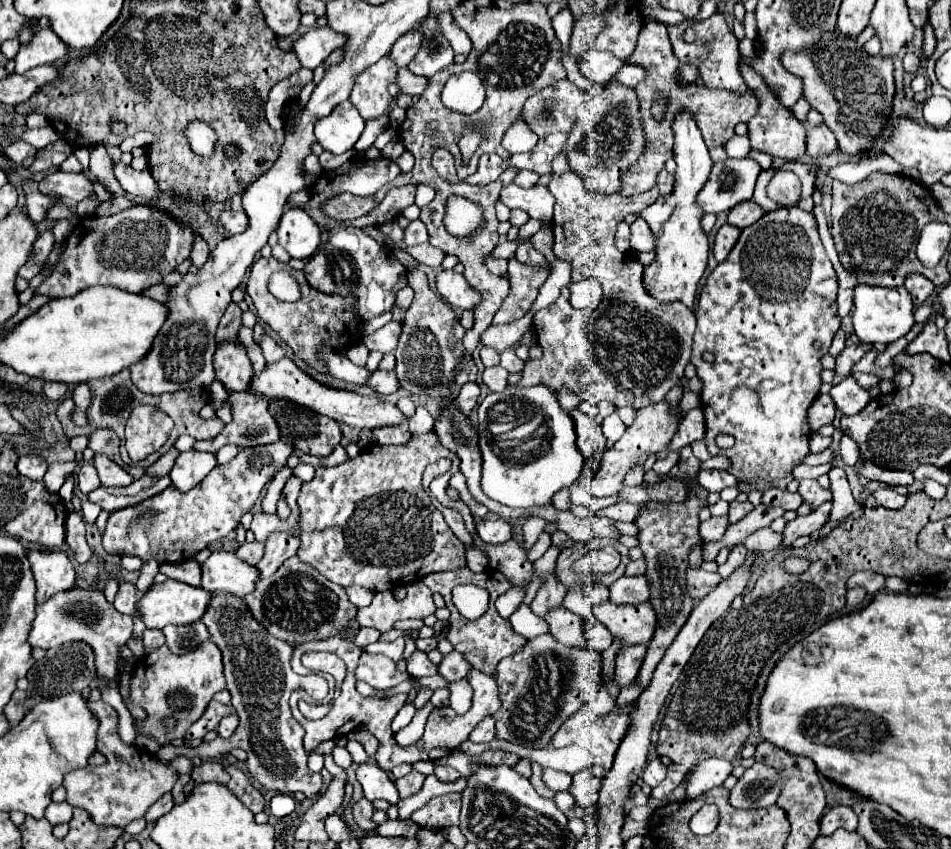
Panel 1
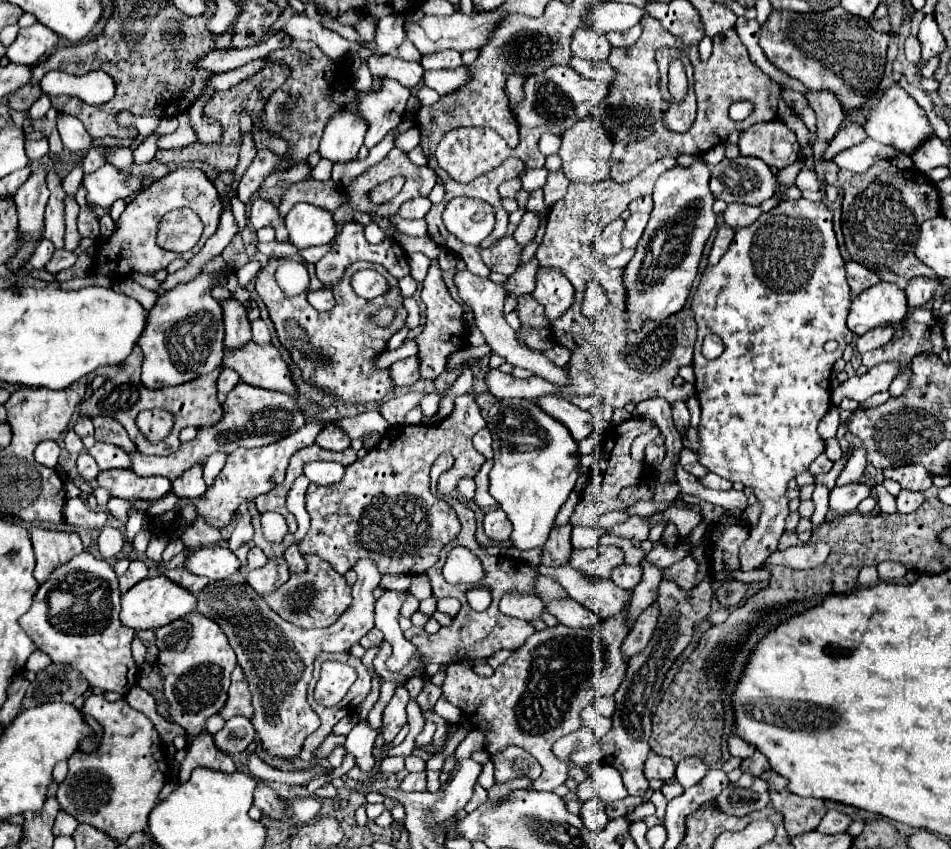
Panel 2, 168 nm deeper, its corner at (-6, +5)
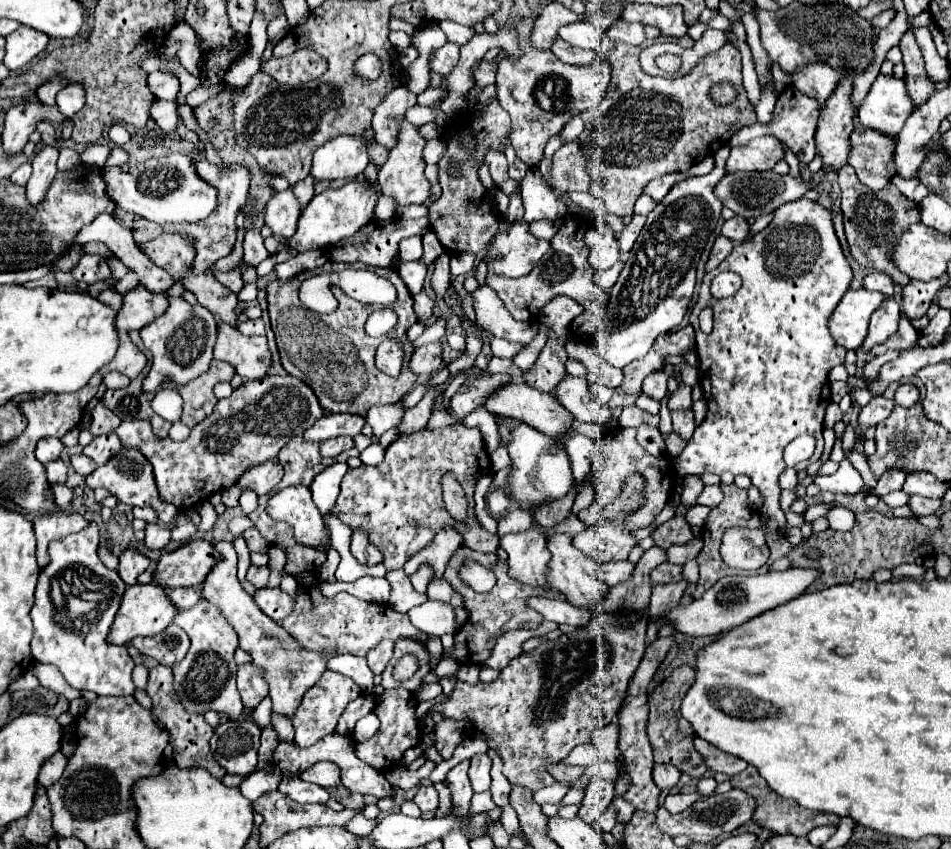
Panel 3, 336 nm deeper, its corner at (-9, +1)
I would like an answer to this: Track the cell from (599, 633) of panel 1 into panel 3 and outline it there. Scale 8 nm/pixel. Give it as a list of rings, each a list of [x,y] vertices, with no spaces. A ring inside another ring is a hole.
[[[529,596],[525,600],[525,604],[533,610],[537,610],[545,620],[551,620],[555,624],[585,626],[591,620],[589,612],[575,608],[567,600],[553,600],[553,598],[545,598],[545,596]]]

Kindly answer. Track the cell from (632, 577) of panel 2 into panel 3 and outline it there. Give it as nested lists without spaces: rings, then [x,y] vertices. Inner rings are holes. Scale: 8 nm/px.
[[[611,560],[599,566],[599,580],[607,586],[615,586],[621,580],[627,580],[629,572],[633,572],[633,564],[629,560]]]

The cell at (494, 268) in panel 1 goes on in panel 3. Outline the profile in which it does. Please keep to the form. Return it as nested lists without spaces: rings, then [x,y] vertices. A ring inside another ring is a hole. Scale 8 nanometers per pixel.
[[[527,222],[501,224],[487,250],[489,274],[505,274],[509,278],[525,276],[551,248],[549,240],[535,238]]]

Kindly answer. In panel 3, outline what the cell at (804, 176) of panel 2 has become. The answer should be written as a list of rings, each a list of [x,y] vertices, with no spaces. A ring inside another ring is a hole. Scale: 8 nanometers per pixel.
[[[787,86],[779,98],[777,98],[777,104],[775,104],[775,112],[773,112],[773,120],[771,124],[763,126],[763,124],[753,124],[753,126],[745,126],[741,128],[731,140],[729,140],[729,146],[741,146],[741,144],[747,144],[747,140],[751,138],[757,138],[757,136],[765,136],[765,134],[771,134],[779,140],[783,140],[795,156],[805,156],[805,160],[809,162],[813,156],[815,156],[815,144],[813,144],[813,132],[817,128],[817,116],[819,116],[819,102],[815,98],[809,98],[805,96],[803,92],[799,92],[797,88],[793,86]]]

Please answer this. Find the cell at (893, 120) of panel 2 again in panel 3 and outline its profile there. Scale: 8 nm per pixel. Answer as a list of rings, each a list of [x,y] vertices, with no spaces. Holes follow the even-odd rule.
[[[879,74],[859,106],[859,122],[867,128],[897,136],[911,114],[905,82]]]

